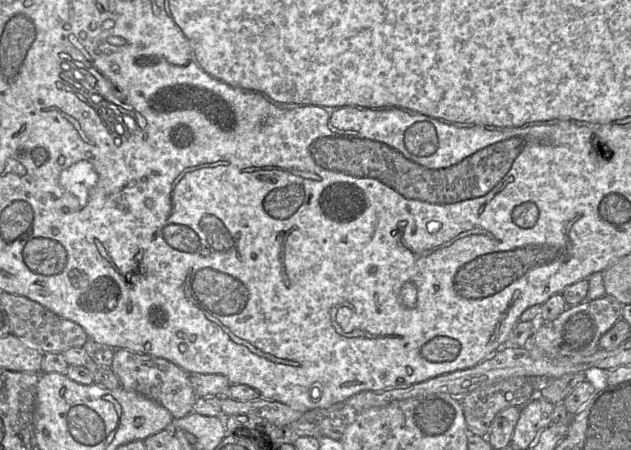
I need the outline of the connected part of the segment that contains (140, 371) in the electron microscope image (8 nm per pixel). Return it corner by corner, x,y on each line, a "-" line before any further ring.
120,348
114,349
110,368
119,379
121,387
156,401
165,407
173,418
180,419
195,413
193,406
197,396
190,382
190,374
172,362
164,358

